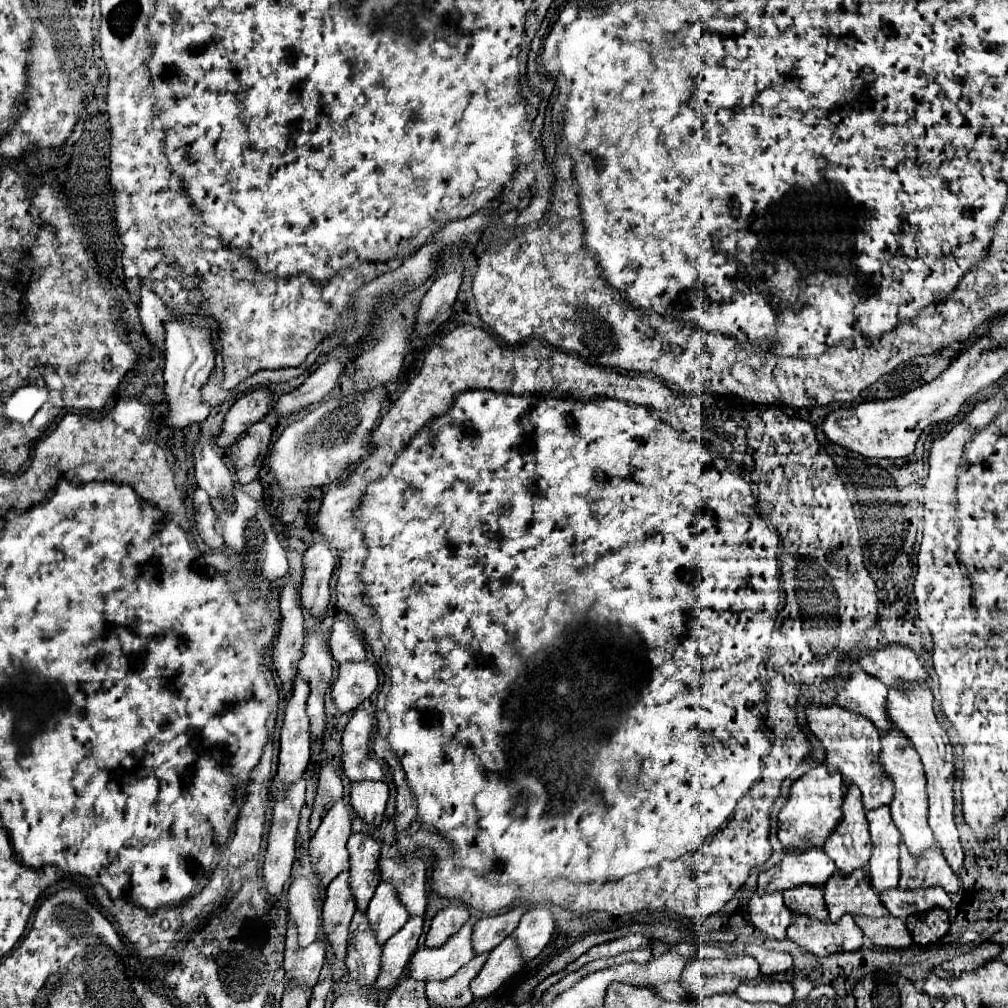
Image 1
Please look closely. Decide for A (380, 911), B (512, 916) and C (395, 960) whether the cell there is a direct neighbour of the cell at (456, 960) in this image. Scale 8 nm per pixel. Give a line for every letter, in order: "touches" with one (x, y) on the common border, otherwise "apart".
A: apart
B: touches (471, 935)
C: touches (410, 958)

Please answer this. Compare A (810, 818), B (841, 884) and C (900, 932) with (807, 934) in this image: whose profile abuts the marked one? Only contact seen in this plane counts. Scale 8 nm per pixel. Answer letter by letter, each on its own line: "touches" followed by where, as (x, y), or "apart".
A: apart
B: touches (840, 917)
C: touches (862, 932)

